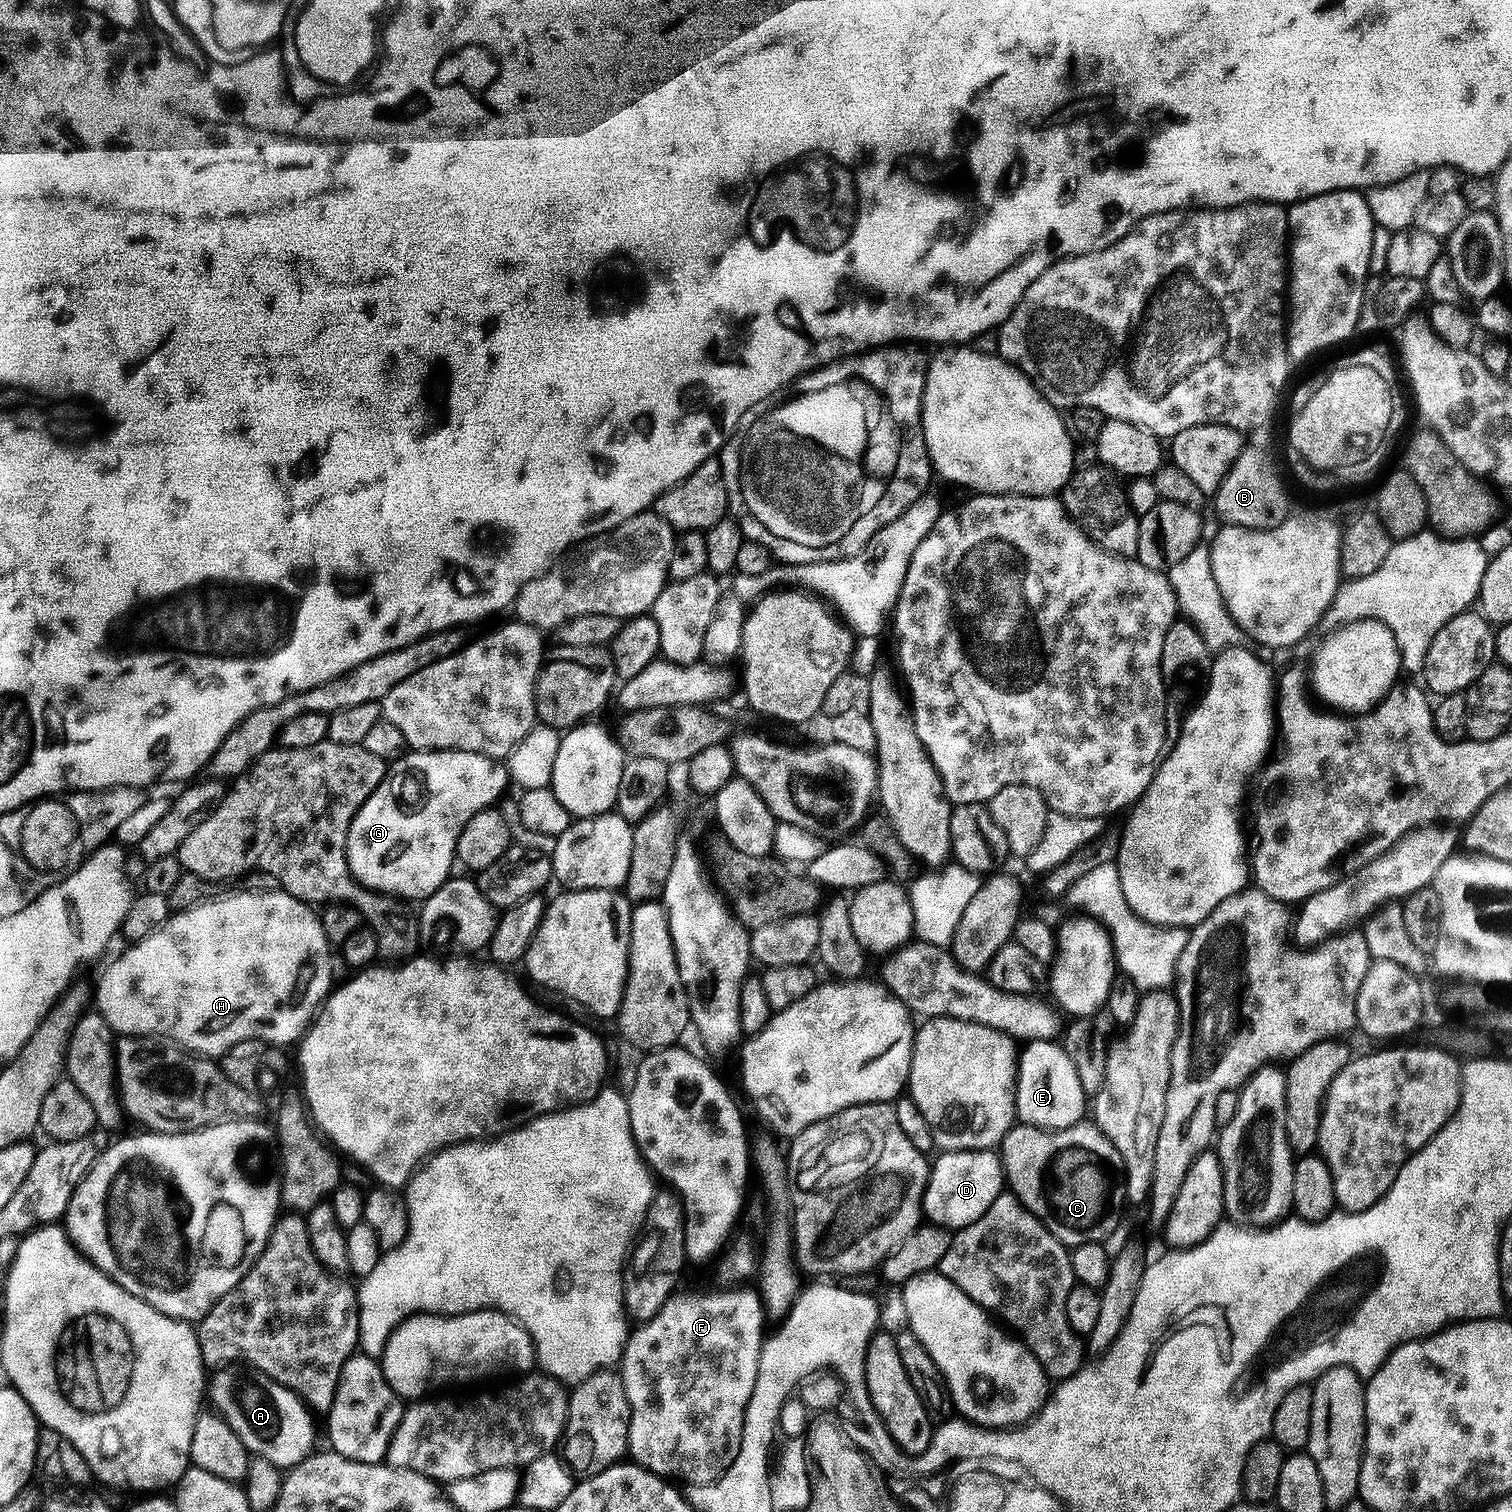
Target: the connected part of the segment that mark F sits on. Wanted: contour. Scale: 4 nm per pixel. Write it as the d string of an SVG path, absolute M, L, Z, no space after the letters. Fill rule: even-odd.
M720 1286L717 1292L683 1292L683 1290L677 1290L668 1297L663 1306L655 1312L648 1320L637 1323L635 1327L629 1331L628 1340L624 1344L624 1354L618 1361L618 1371L620 1377L624 1380L624 1389L626 1390L626 1398L630 1402L630 1410L632 1411L632 1417L630 1418L630 1434L628 1435L628 1452L631 1459L635 1463L642 1465L643 1468L649 1468L651 1472L656 1473L657 1476L665 1478L673 1478L677 1476L680 1480L689 1480L690 1483L696 1484L695 1486L708 1486L712 1481L719 1480L722 1473L724 1473L729 1466L734 1462L734 1458L738 1458L738 1450L740 1449L740 1443L742 1442L742 1426L744 1425L744 1411L746 1406L750 1402L750 1394L754 1390L754 1382L756 1381L756 1375L758 1374L758 1362L760 1361L760 1353L762 1349L762 1339L765 1337L764 1332L764 1320L766 1321L766 1313L763 1305L760 1302L759 1291L753 1290L752 1292L748 1286Z

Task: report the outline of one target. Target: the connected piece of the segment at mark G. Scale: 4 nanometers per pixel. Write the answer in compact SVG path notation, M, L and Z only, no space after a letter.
M408 750L399 758L391 761L390 767L387 769L384 781L376 787L374 794L370 794L370 798L366 798L366 802L358 810L358 814L354 814L354 818L350 822L350 830L348 831L348 869L352 871L352 877L359 884L366 888L372 889L374 892L382 892L386 896L395 896L405 902L423 902L429 896L434 895L439 888L450 879L448 872L454 865L456 860L456 843L458 842L458 834L462 834L462 826L466 826L466 822L481 811L483 808L491 808L497 803L496 799L504 792L504 783L509 783L510 777L503 763L497 762L491 756L483 756L482 754L474 754L473 752L422 752L419 750Z

